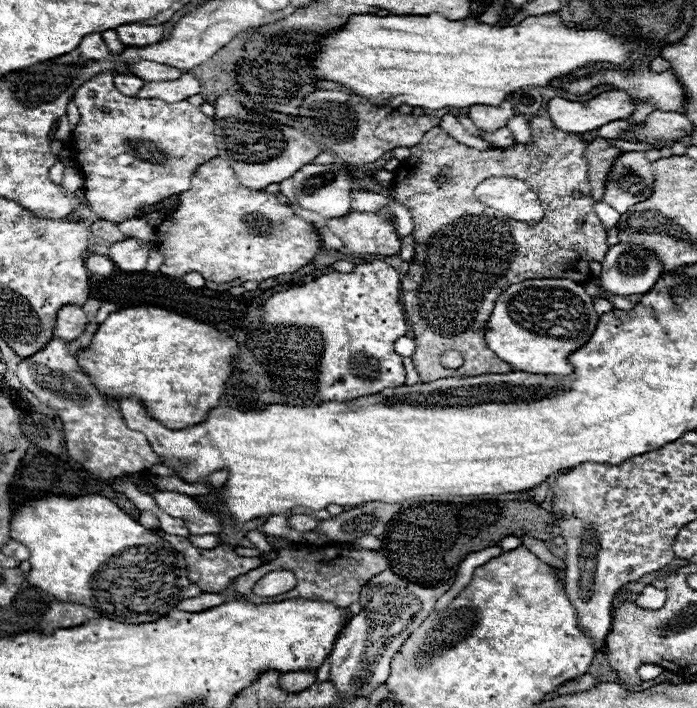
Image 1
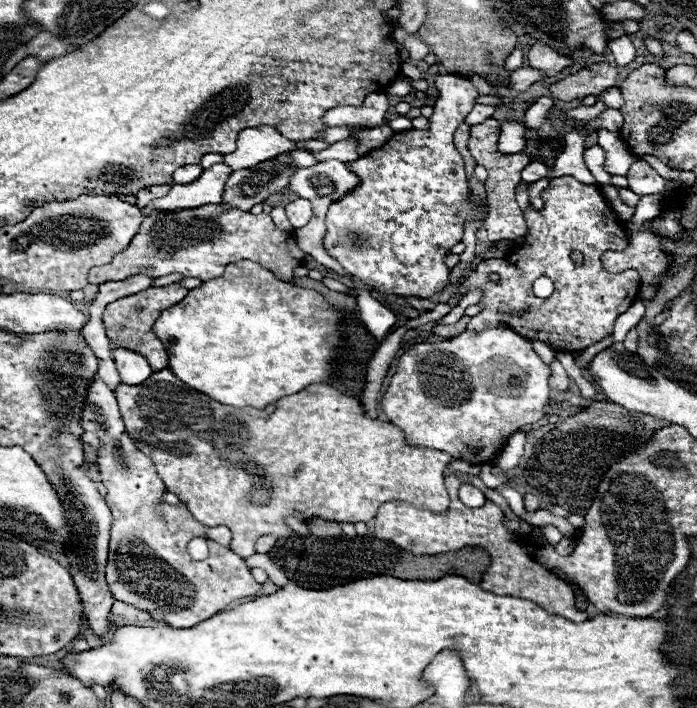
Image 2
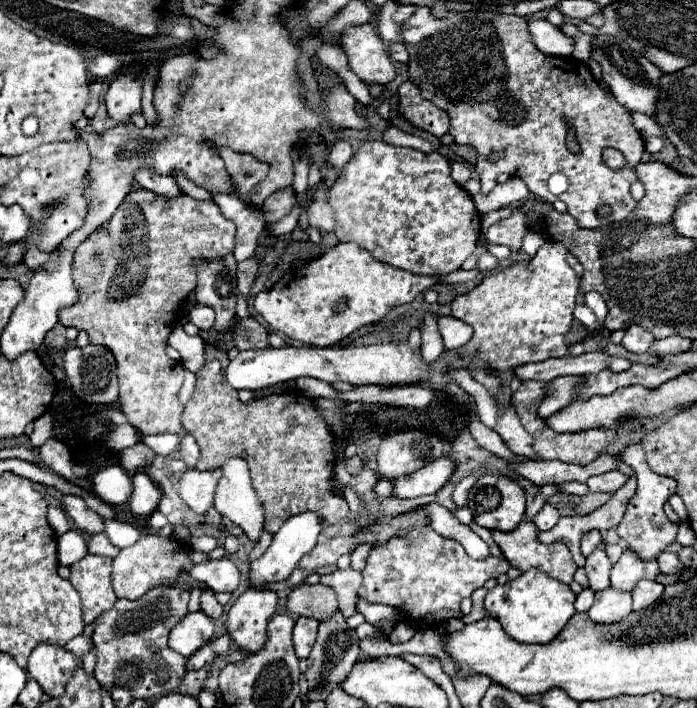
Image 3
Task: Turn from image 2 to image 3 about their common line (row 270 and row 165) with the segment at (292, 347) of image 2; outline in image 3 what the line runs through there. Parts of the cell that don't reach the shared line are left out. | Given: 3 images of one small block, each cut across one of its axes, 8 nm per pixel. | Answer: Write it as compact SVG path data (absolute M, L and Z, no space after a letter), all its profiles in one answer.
M222 146L218 152L226 164L226 172L230 174L232 186L236 188L240 198L248 196L264 180L268 166L262 164L260 160L256 160L254 156L238 154L228 146Z

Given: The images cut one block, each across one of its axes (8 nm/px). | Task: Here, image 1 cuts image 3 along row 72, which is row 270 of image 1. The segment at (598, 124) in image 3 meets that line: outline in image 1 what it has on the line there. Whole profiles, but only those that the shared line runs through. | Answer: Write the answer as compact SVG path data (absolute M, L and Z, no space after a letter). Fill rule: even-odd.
M542 112L534 116L530 122L532 140L530 144L514 142L508 148L492 146L488 150L474 150L456 142L450 134L446 134L440 126L428 130L420 144L412 146L412 156L402 160L396 178L392 184L392 196L400 204L404 202L412 212L414 220L414 240L416 240L416 254L408 274L402 280L402 304L406 310L406 318L414 332L416 352L412 356L414 366L424 382L440 380L440 378L464 378L464 376L480 376L480 374L506 374L514 368L500 360L492 350L488 350L484 340L484 328L492 314L496 298L510 286L528 278L568 278L578 284L586 284L590 274L590 262L602 262L608 252L606 234L608 230L600 222L594 212L594 200L590 194L588 184L588 160L584 150L588 140L584 134L572 136L568 132L560 132L554 128L550 114ZM444 174L446 184L438 186L436 176ZM504 176L504 178L518 178L524 180L540 198L544 208L544 220L538 224L526 222L512 222L504 220L500 212L482 206L476 200L474 190L486 178ZM572 190L580 190L580 198L572 198ZM578 218L584 218L584 224L578 224ZM444 350L458 350L464 356L464 366L458 370L448 370L440 364L440 352Z

